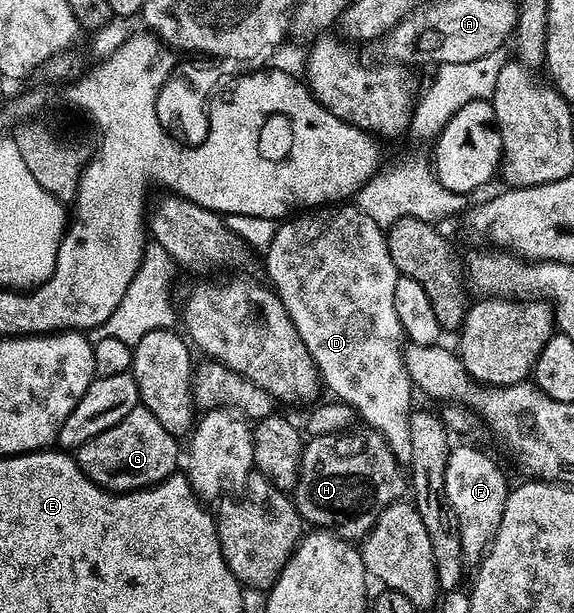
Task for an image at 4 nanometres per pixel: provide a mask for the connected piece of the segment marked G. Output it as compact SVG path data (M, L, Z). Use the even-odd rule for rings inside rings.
M145 407L129 410L117 426L89 438L77 450L79 469L97 486L107 492L137 492L176 475L181 464L181 444Z

